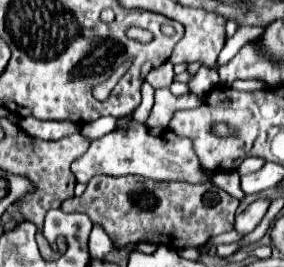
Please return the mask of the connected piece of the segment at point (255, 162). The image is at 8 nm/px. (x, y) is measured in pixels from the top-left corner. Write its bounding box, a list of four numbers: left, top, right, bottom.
[237,157,264,175]

